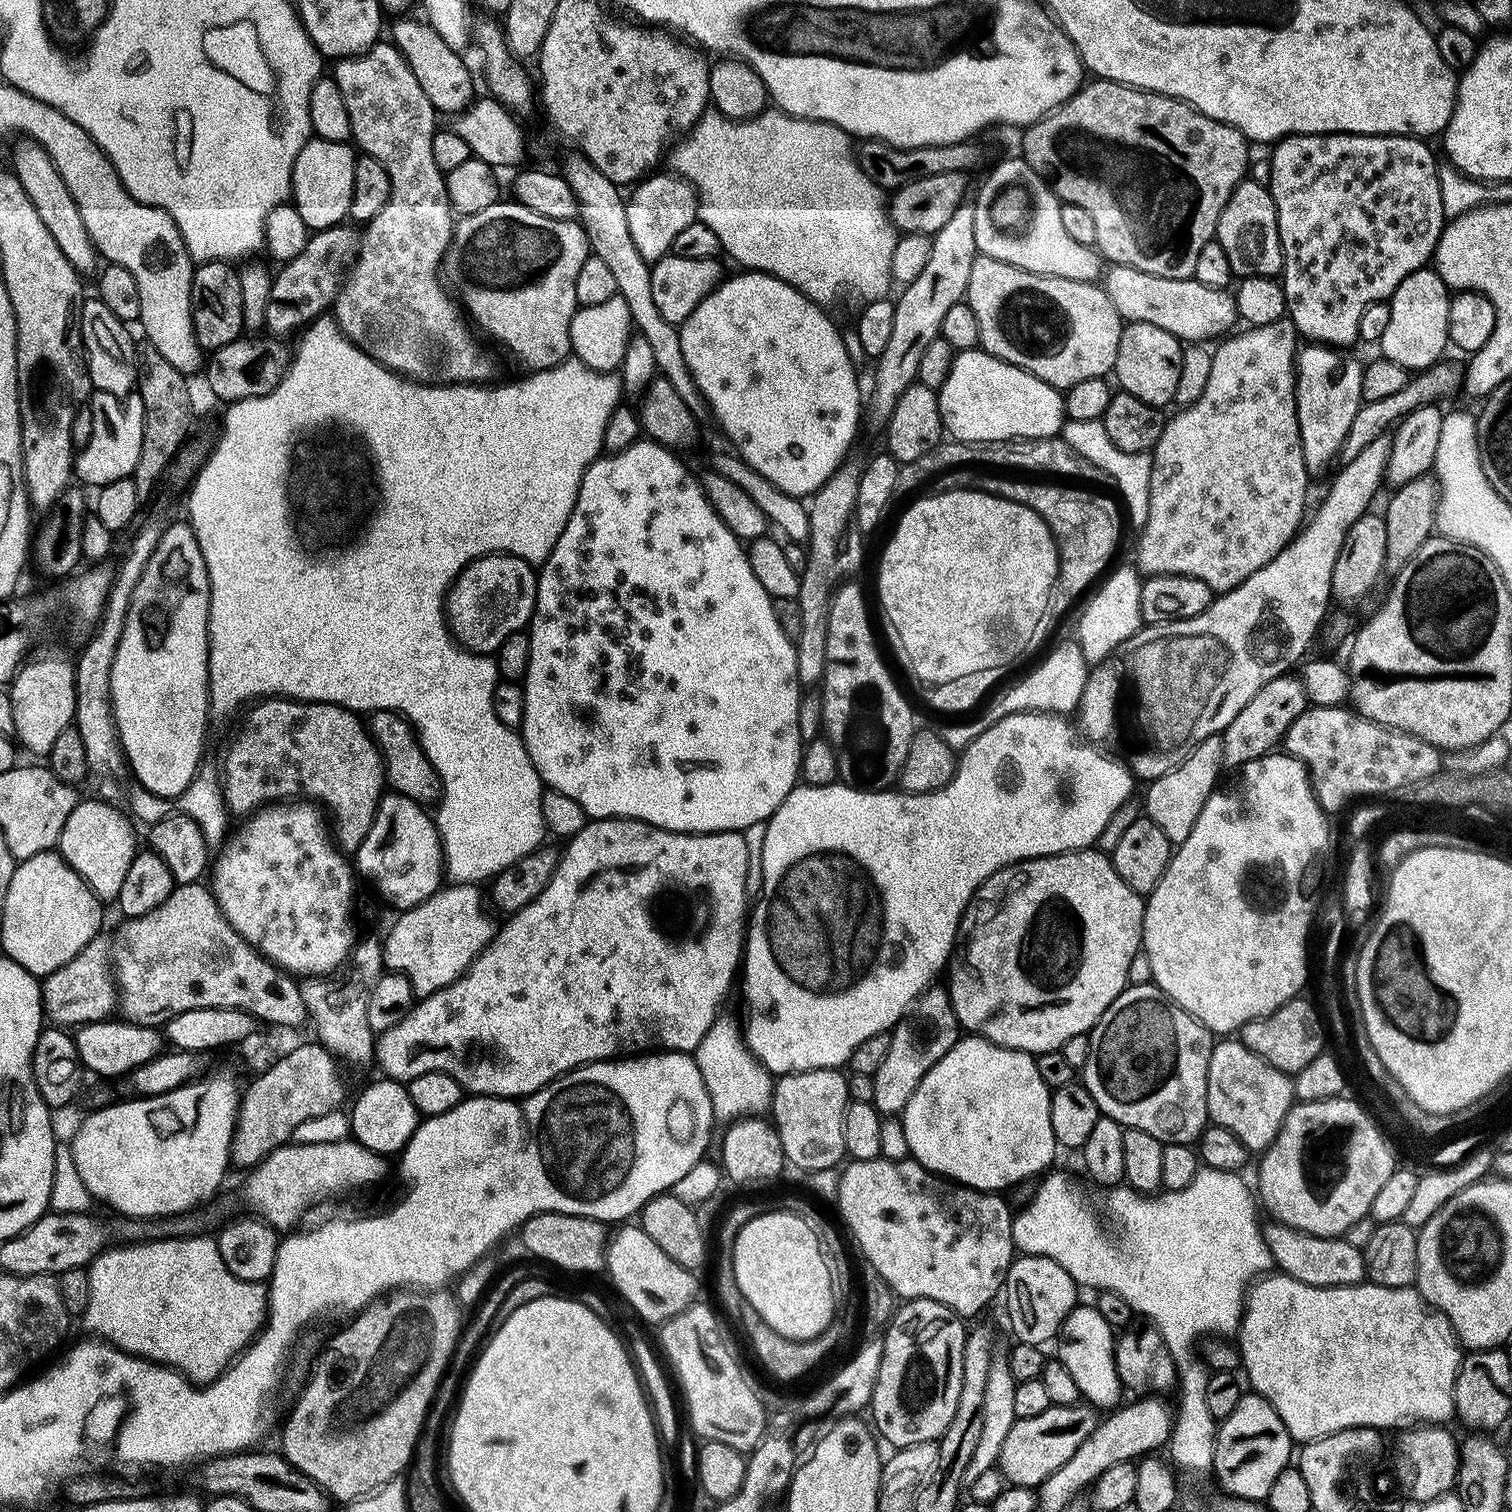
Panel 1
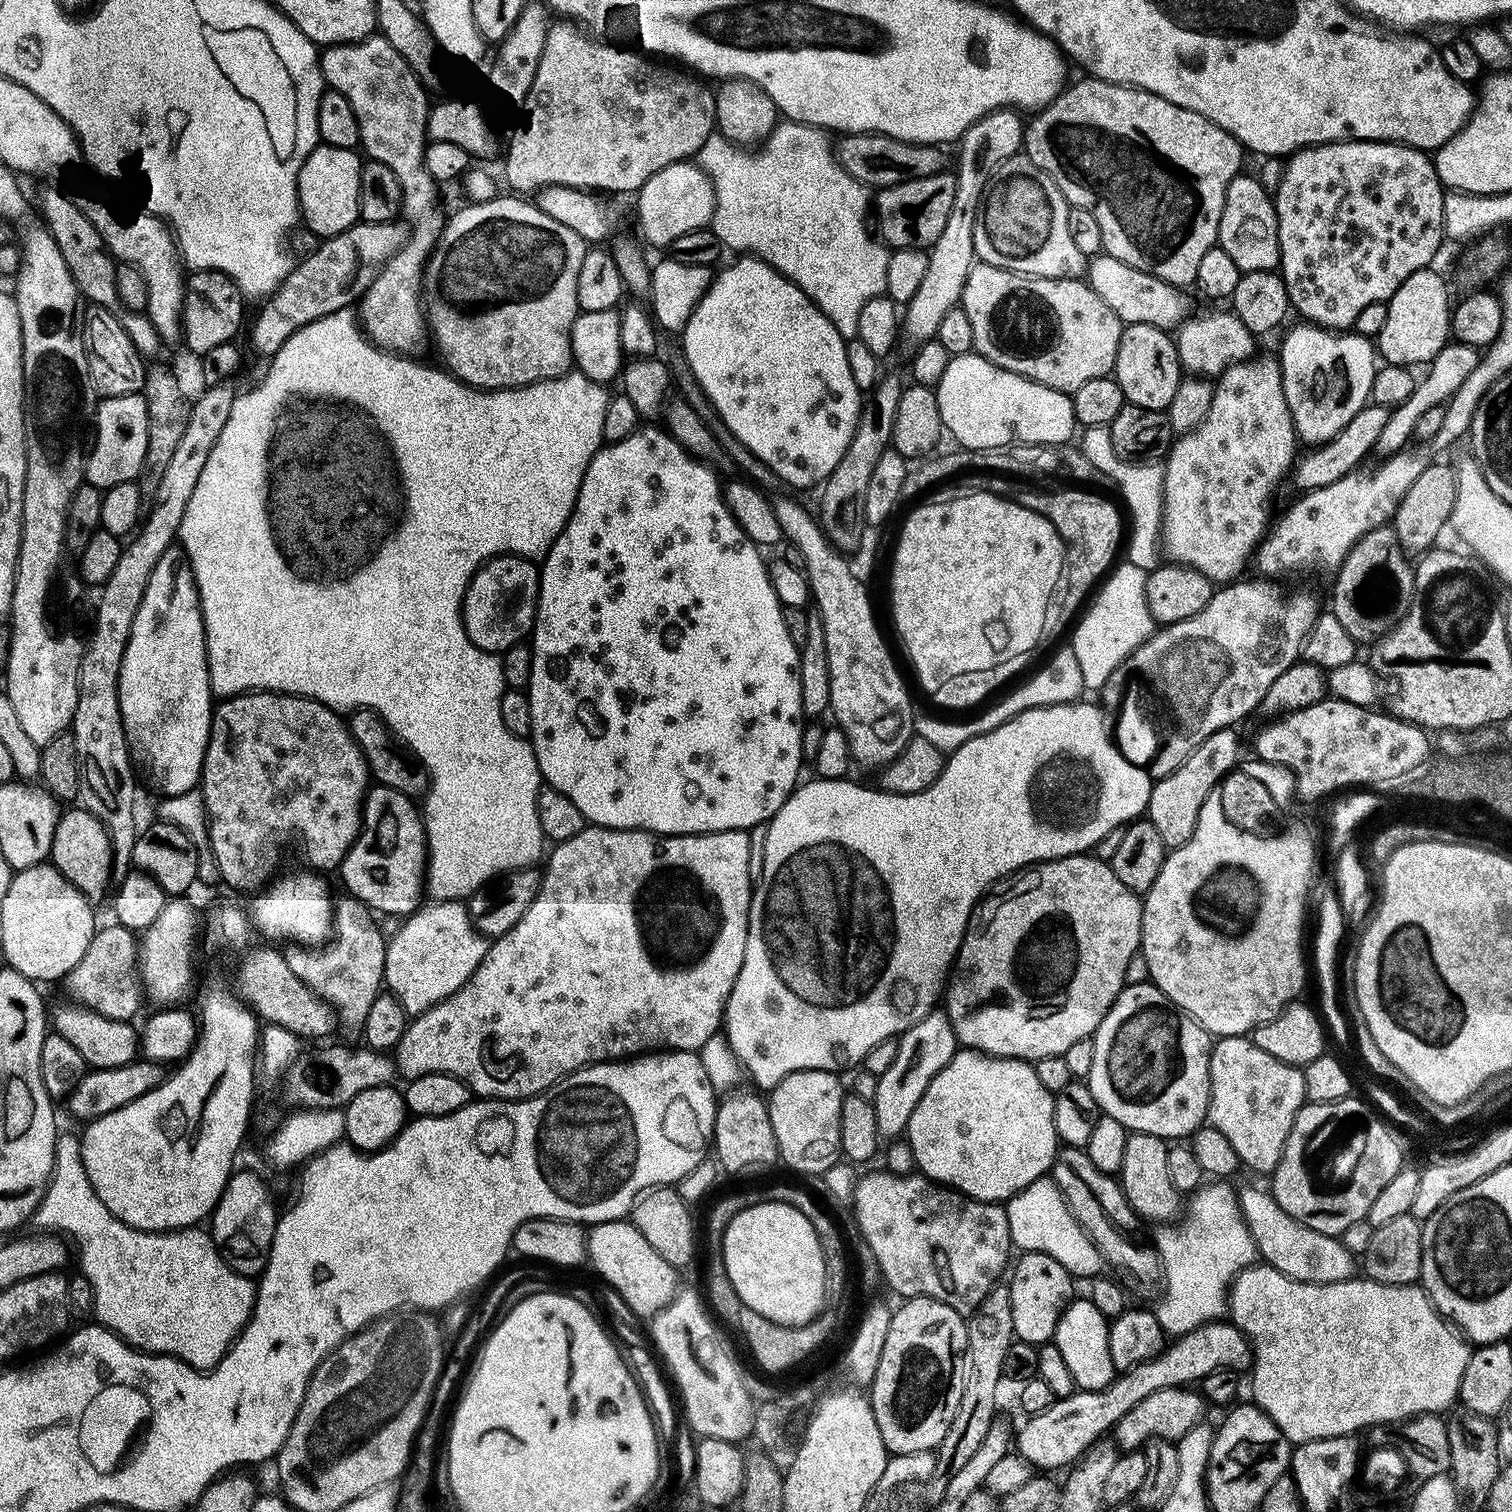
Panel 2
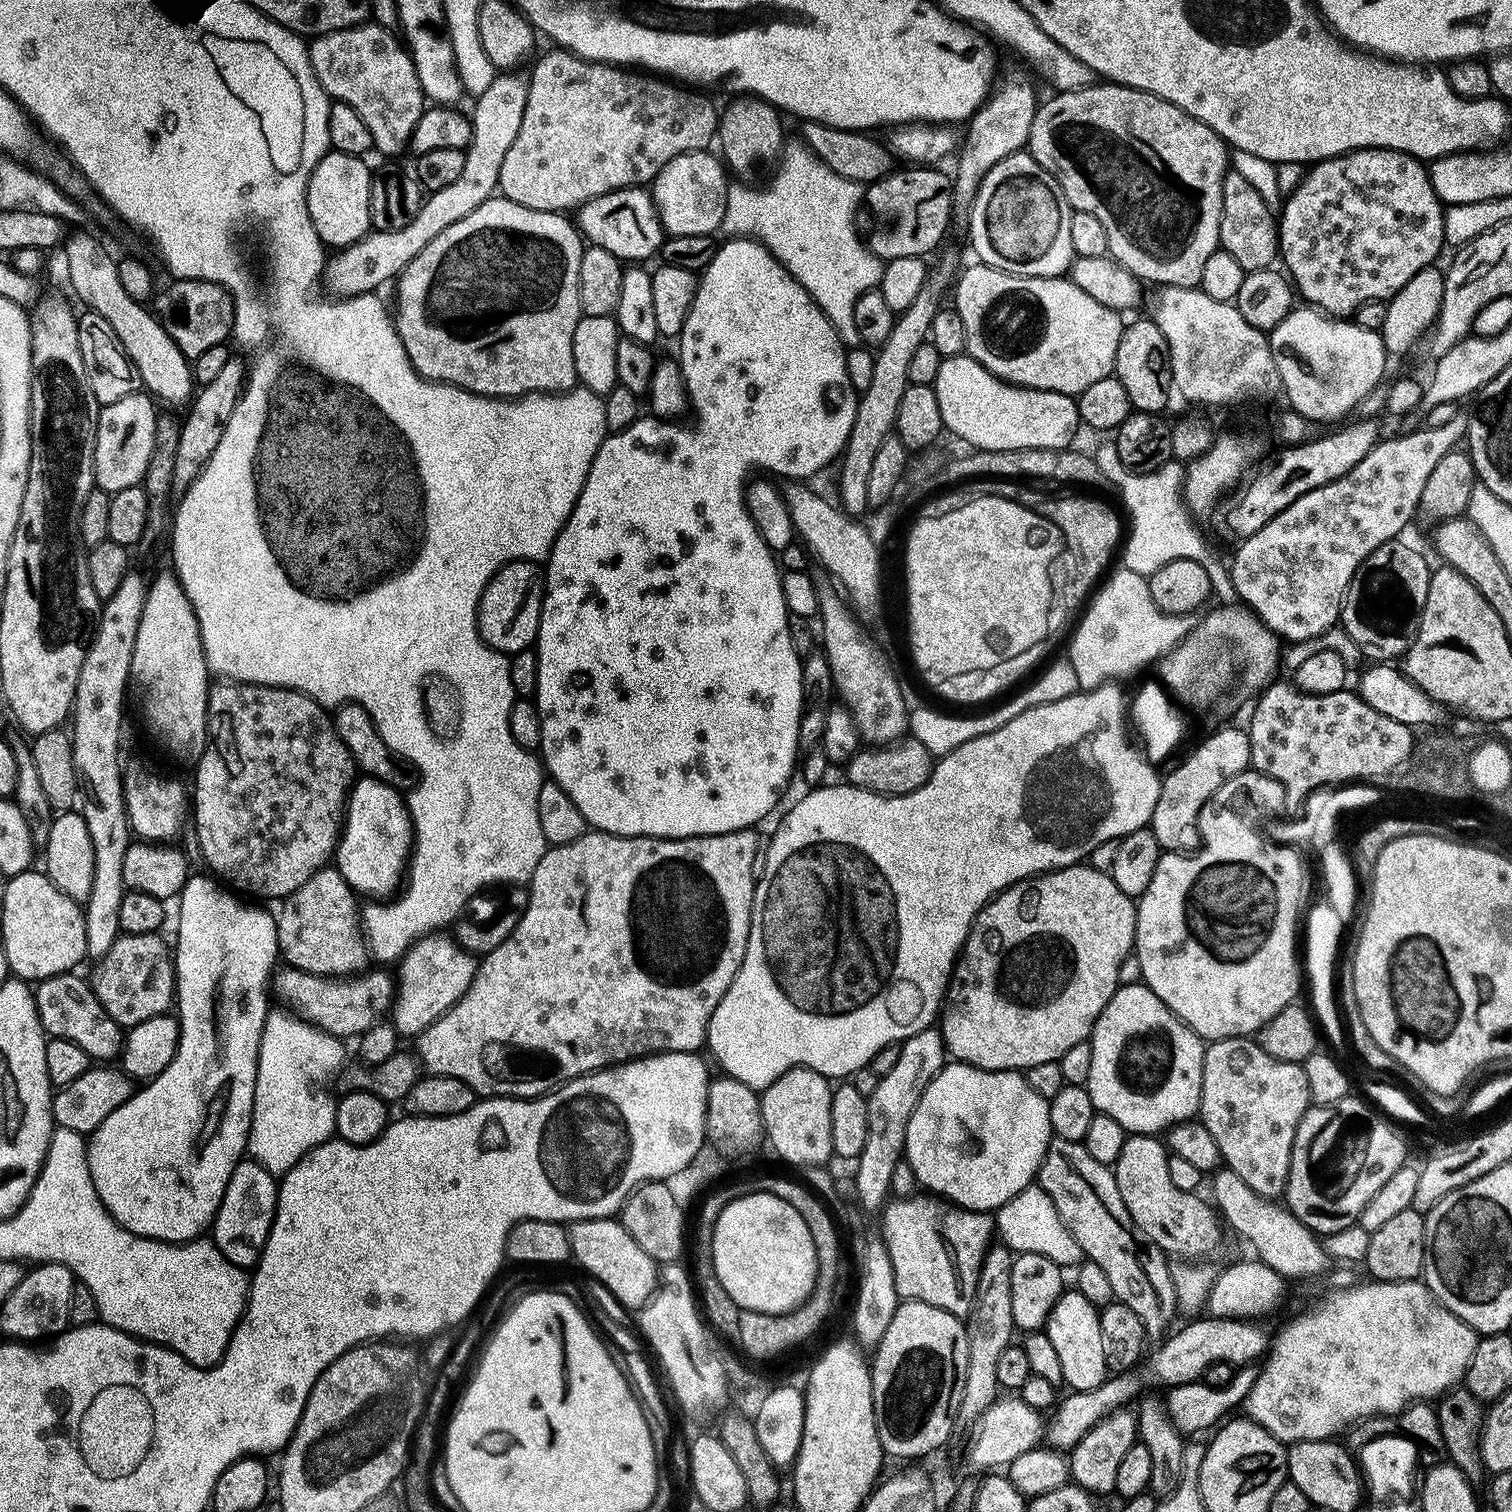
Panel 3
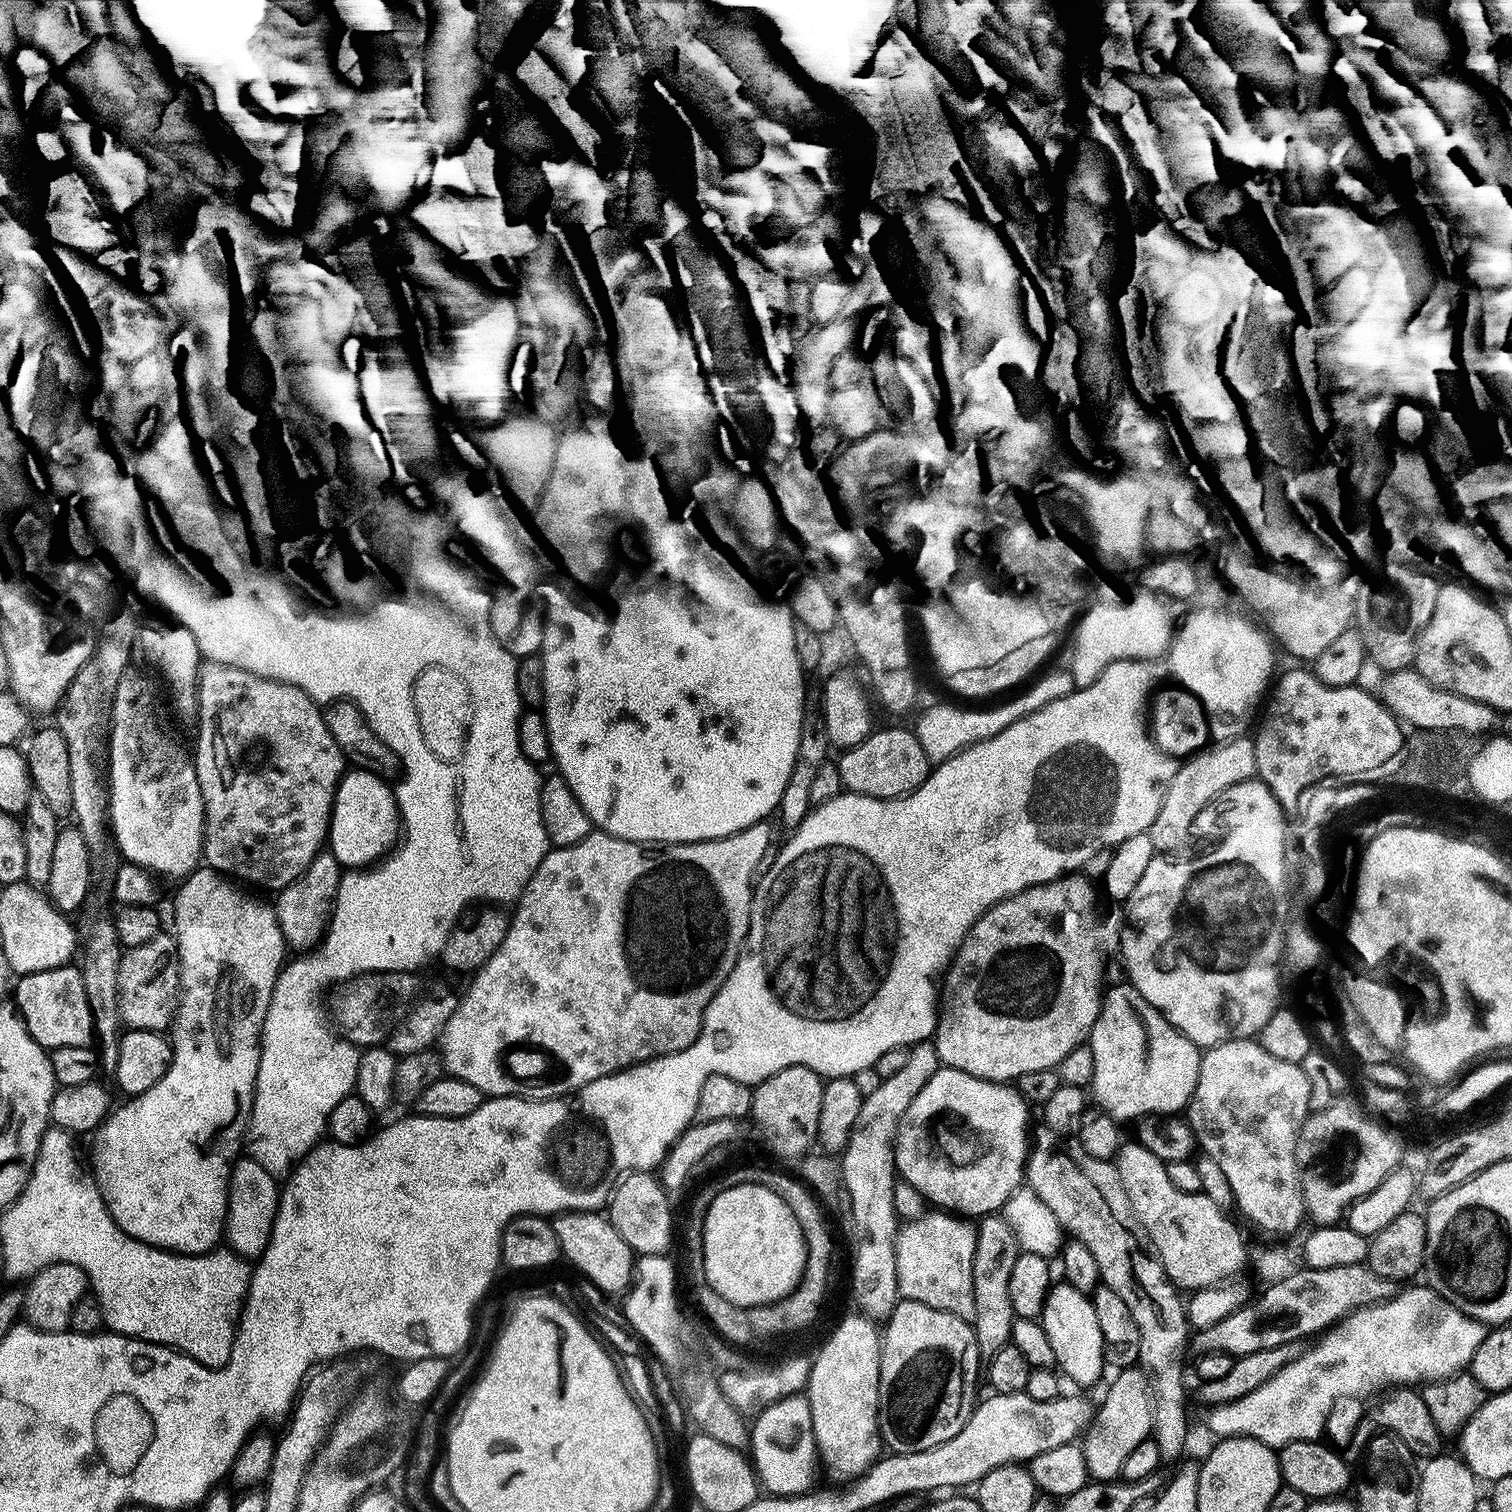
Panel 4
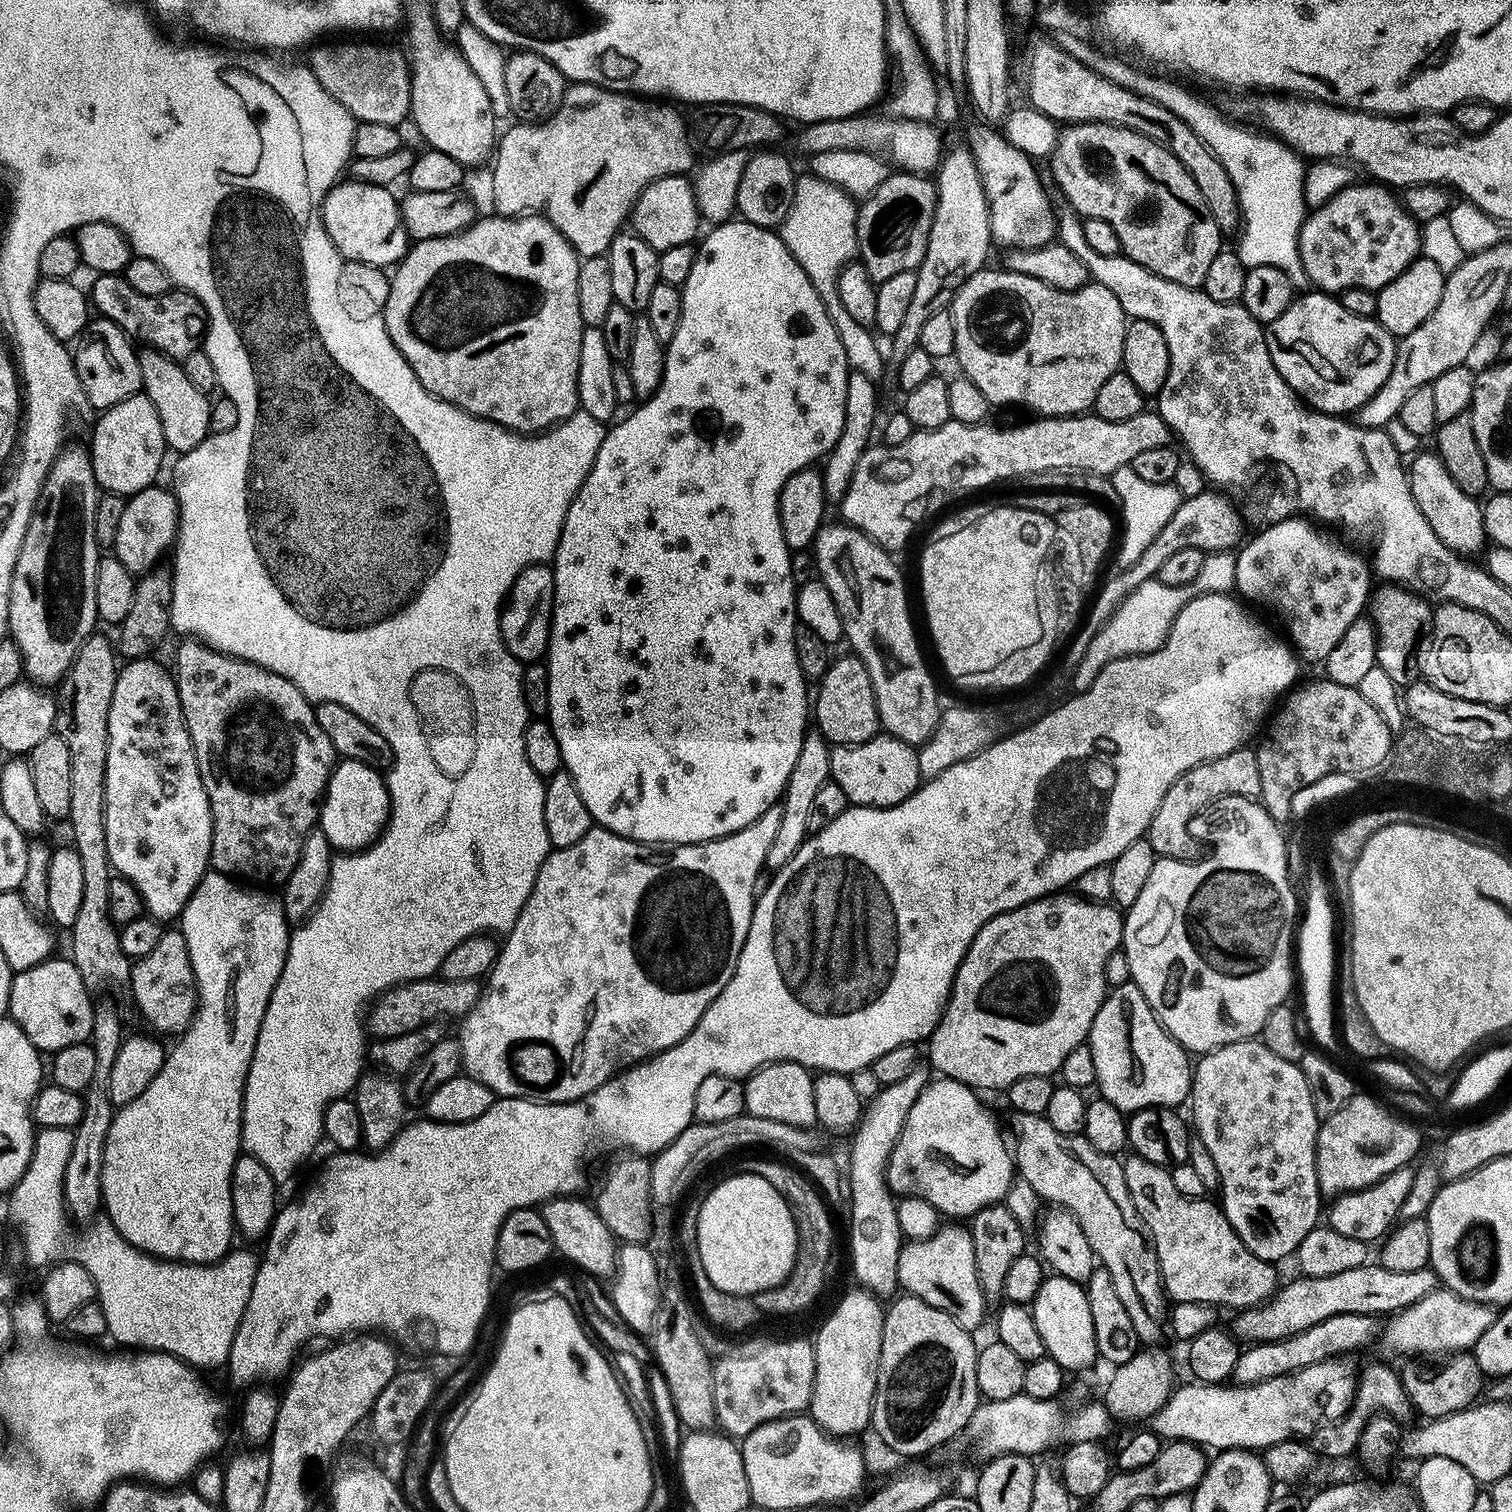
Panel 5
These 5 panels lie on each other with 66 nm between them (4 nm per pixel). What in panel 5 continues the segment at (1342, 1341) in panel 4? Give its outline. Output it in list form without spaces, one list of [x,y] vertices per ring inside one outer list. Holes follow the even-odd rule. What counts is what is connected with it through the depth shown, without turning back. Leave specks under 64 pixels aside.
[[[1437,1287],[1436,1291],[1426,1294],[1418,1302],[1409,1305],[1408,1308],[1401,1309],[1387,1321],[1388,1325],[1383,1325],[1382,1338],[1384,1334],[1384,1344],[1392,1352],[1401,1352],[1404,1358],[1420,1358],[1423,1352],[1440,1352],[1439,1354],[1451,1354],[1475,1349],[1478,1338],[1482,1338],[1483,1332],[1488,1329],[1493,1321],[1495,1313],[1487,1304],[1479,1304],[1473,1300],[1464,1300],[1458,1294],[1454,1294],[1449,1288]],[[1331,1358],[1322,1361],[1321,1364],[1312,1364],[1300,1372],[1247,1386],[1187,1382],[1188,1384],[1182,1385],[1181,1388],[1179,1385],[1165,1404],[1150,1417],[1151,1431],[1165,1441],[1191,1440],[1193,1444],[1199,1444],[1208,1450],[1226,1448],[1263,1450],[1283,1440],[1311,1437],[1318,1427],[1316,1419],[1320,1416],[1320,1403],[1323,1402],[1328,1387],[1344,1376],[1344,1368],[1339,1362],[1339,1359]]]

